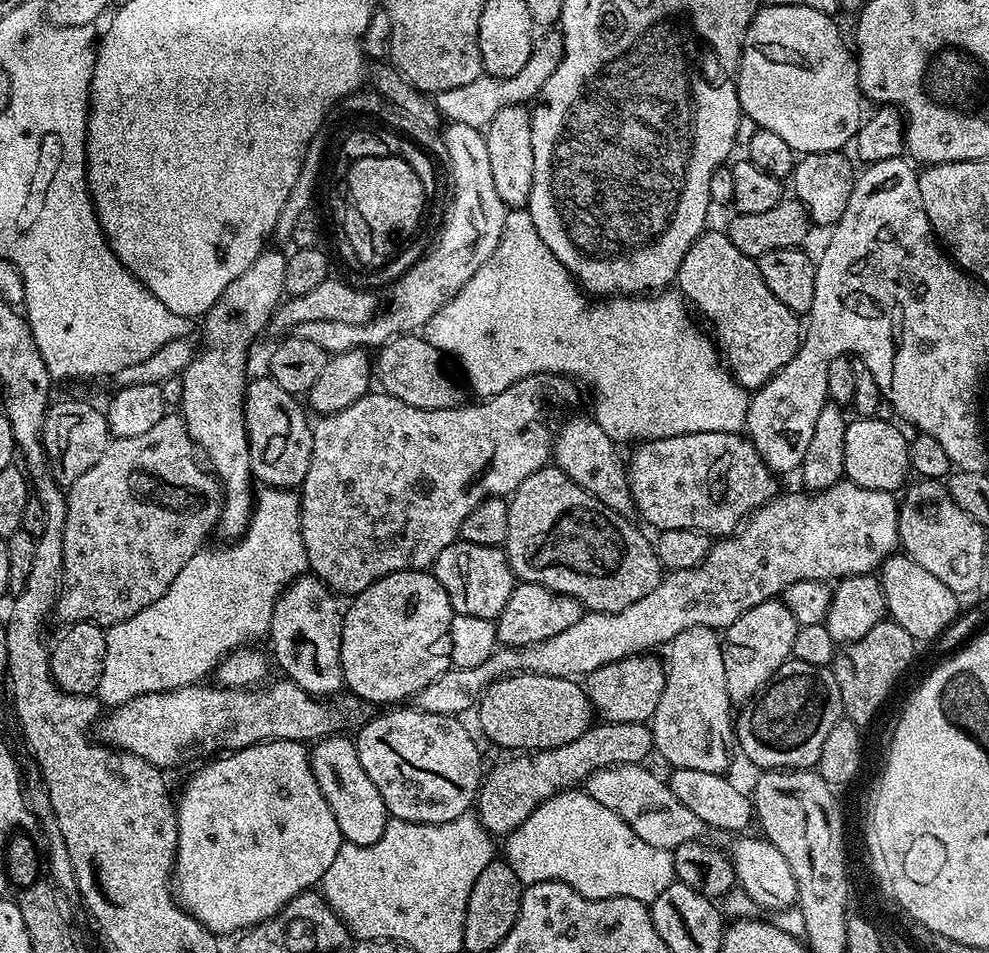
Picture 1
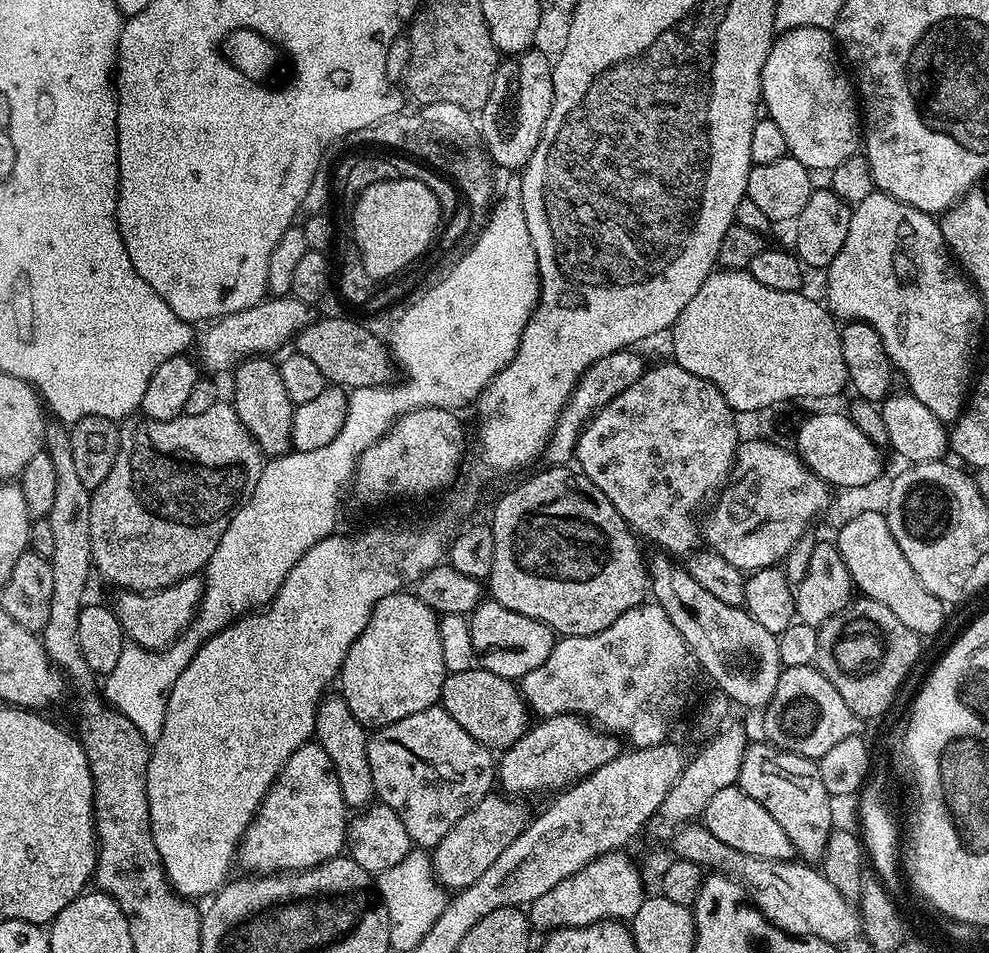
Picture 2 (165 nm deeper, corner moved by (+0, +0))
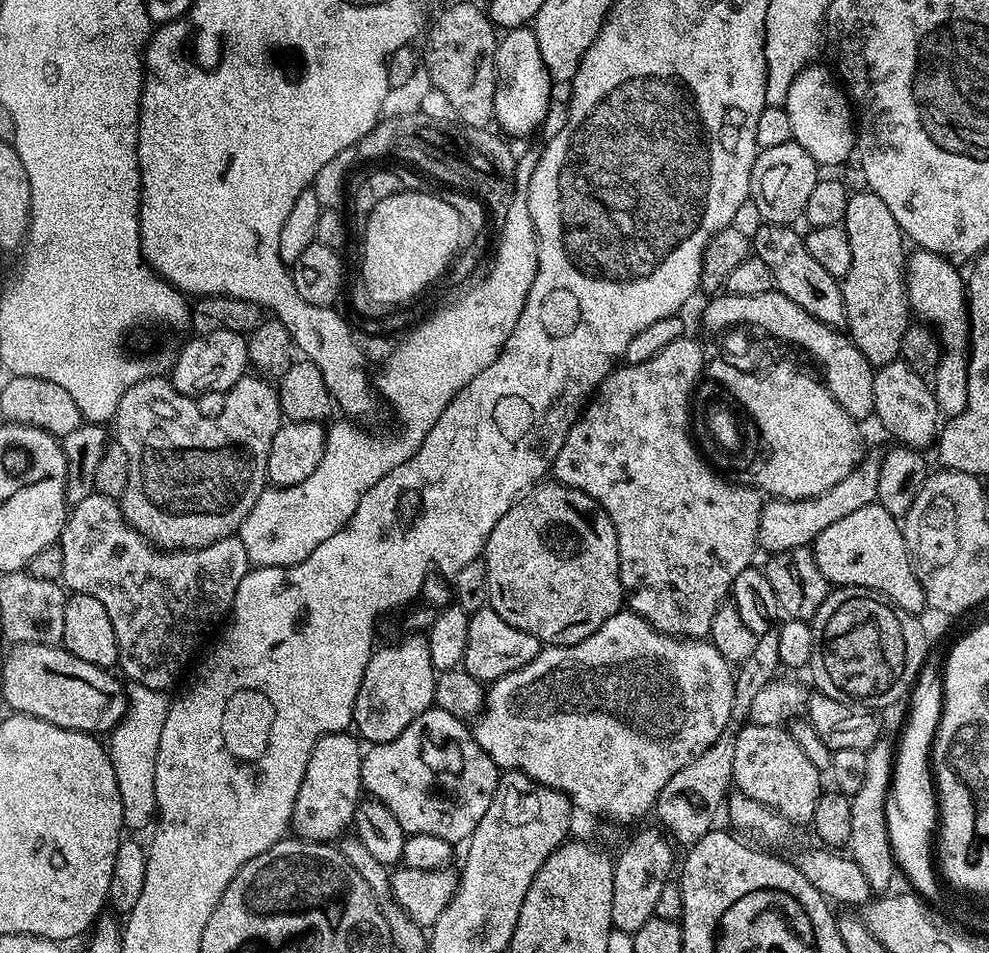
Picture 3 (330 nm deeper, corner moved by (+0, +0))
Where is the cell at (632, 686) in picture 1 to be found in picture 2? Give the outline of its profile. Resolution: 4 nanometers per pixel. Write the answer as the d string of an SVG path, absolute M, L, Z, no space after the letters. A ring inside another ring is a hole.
M564 712L561 716L548 716L533 723L527 732L518 738L508 748L503 749L498 756L498 784L505 793L513 798L529 798L539 792L559 793L561 790L586 779L590 773L605 766L615 756L622 752L621 741L617 737L593 726L585 717L574 716L571 712Z

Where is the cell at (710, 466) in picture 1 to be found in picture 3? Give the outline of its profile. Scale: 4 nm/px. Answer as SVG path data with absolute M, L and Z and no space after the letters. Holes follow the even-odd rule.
M872 450L865 451L864 457L856 464L854 470L850 470L850 474L846 474L846 478L842 478L842 482L838 482L830 490L826 490L817 496L811 496L805 500L777 500L769 499L767 503L760 509L760 525L758 526L758 541L761 549L765 548L765 553L785 552L791 548L803 548L811 545L818 534L822 534L822 530L826 530L826 526L838 522L841 518L847 518L849 514L854 514L854 510L862 510L862 506L870 506L877 503L879 468L881 464L881 453Z

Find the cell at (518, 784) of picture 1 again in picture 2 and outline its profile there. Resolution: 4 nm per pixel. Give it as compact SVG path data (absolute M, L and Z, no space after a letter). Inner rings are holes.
M489 794L482 798L460 819L438 842L435 848L431 849L432 871L436 873L437 880L448 890L461 890L478 881L483 873L495 861L498 856L520 834L530 821L530 813L523 799L513 798L507 794Z

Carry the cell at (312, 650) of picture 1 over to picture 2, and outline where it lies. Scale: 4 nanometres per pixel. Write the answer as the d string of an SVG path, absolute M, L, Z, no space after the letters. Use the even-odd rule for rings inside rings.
M325 695L320 702L320 709L316 715L315 743L330 754L334 772L338 778L338 786L342 786L342 801L349 809L364 810L373 803L374 774L370 774L370 758L368 757L369 729L350 714L350 706L346 706L343 695Z

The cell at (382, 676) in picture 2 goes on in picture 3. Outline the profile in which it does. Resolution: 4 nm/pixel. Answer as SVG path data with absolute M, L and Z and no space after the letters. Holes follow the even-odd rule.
M408 634L397 644L377 647L368 659L366 674L362 674L362 686L358 686L358 698L354 702L352 722L359 739L373 745L398 738L414 718L433 707L437 675L436 667L430 662L427 635Z

